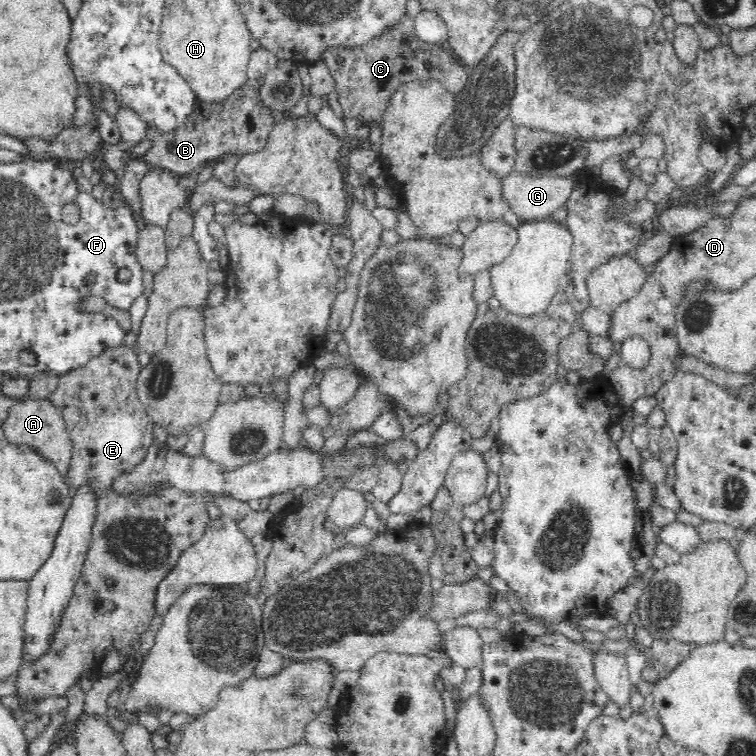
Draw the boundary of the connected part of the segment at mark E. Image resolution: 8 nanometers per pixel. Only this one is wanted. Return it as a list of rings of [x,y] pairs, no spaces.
[[[120,344],[110,346],[100,354],[91,358],[82,367],[68,370],[60,374],[56,389],[50,394],[50,400],[54,407],[62,414],[70,439],[74,444],[70,470],[65,476],[69,494],[73,493],[86,478],[91,478],[95,488],[102,493],[107,491],[112,484],[112,478],[121,471],[130,470],[136,462],[145,458],[148,448],[153,442],[153,421],[146,413],[144,406],[136,397],[137,375],[141,366],[138,363],[137,350],[135,347]]]

